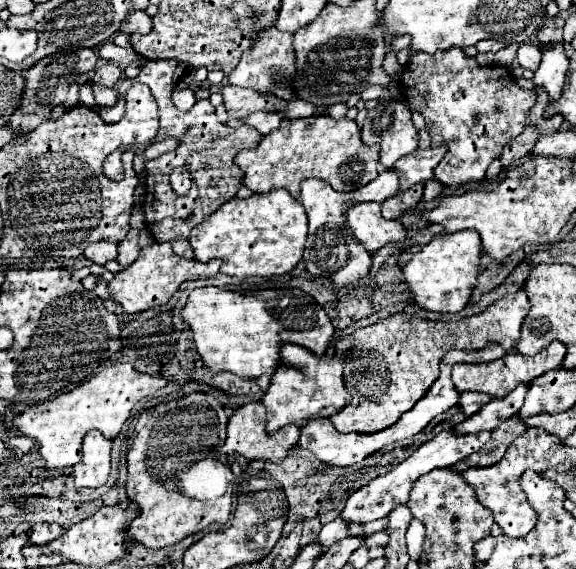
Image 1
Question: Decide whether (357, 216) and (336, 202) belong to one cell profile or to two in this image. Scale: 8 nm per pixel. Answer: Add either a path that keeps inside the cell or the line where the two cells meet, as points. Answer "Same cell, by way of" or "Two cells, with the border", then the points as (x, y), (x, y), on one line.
Two cells, with the border (372, 254), (352, 234), (352, 229), (348, 226), (347, 211), (351, 205), (356, 205), (357, 203), (375, 202), (381, 204)

